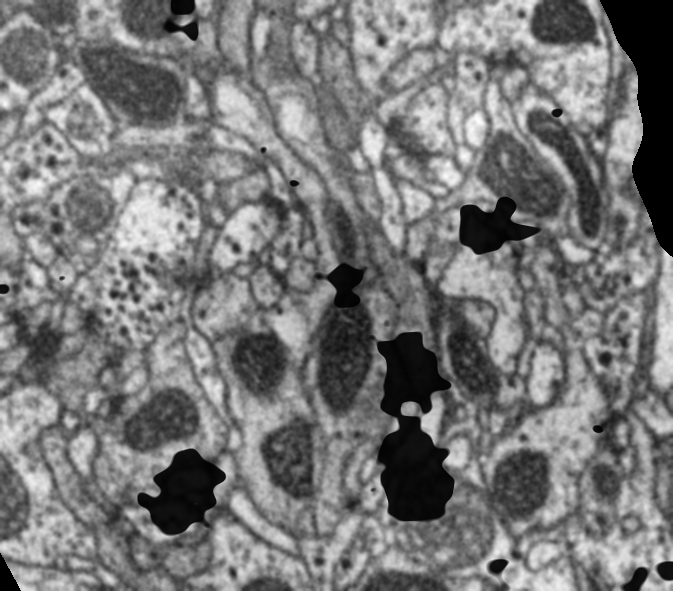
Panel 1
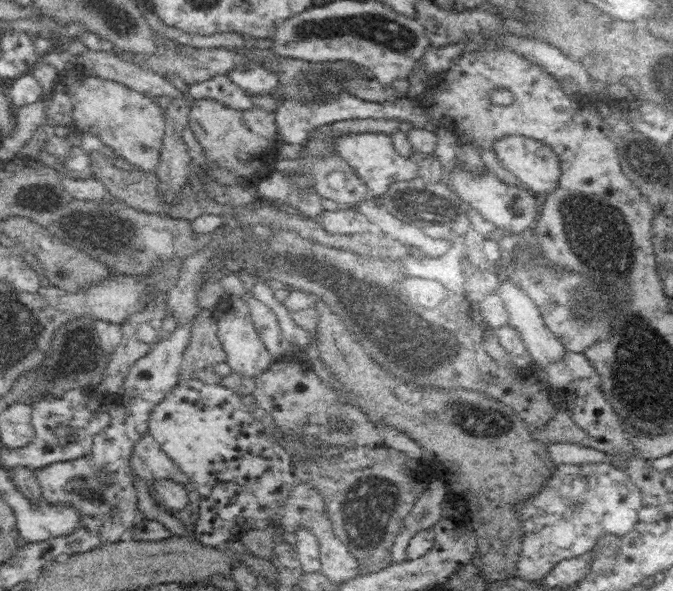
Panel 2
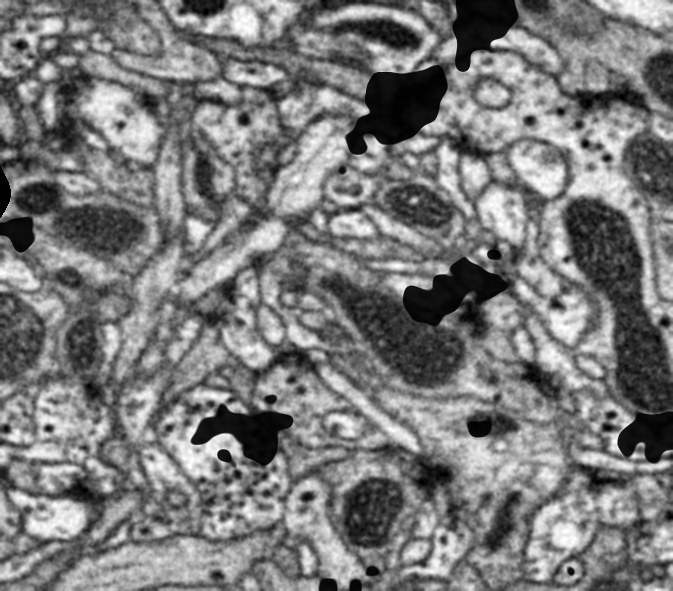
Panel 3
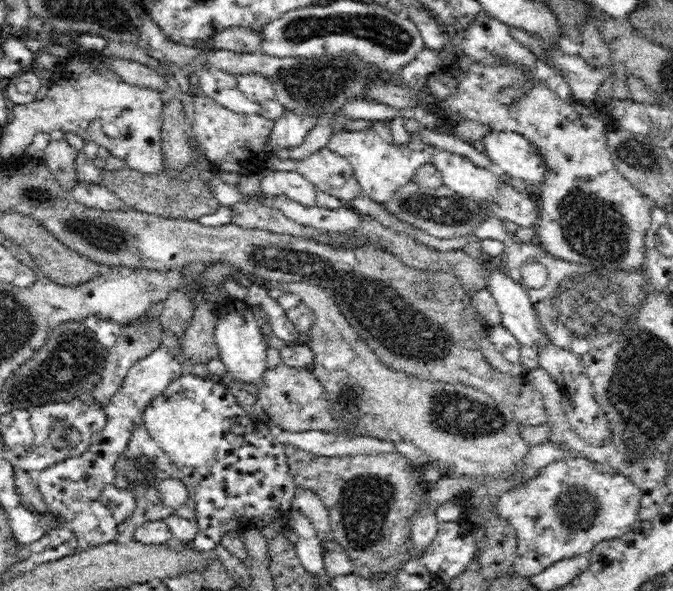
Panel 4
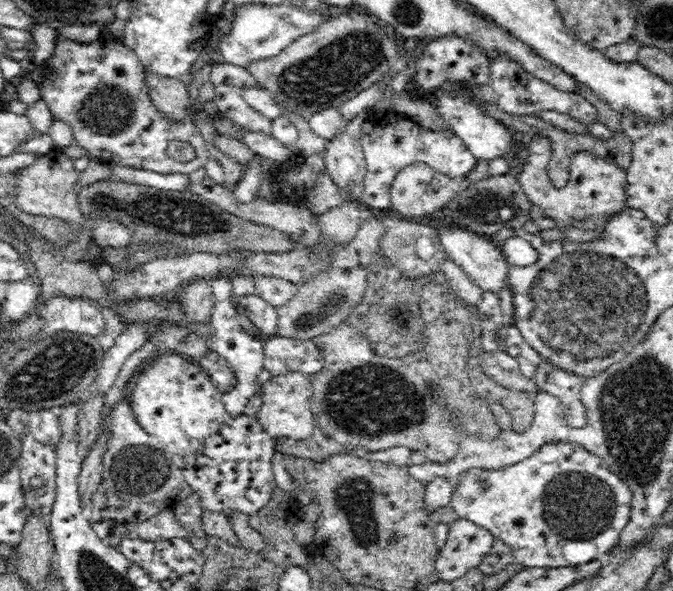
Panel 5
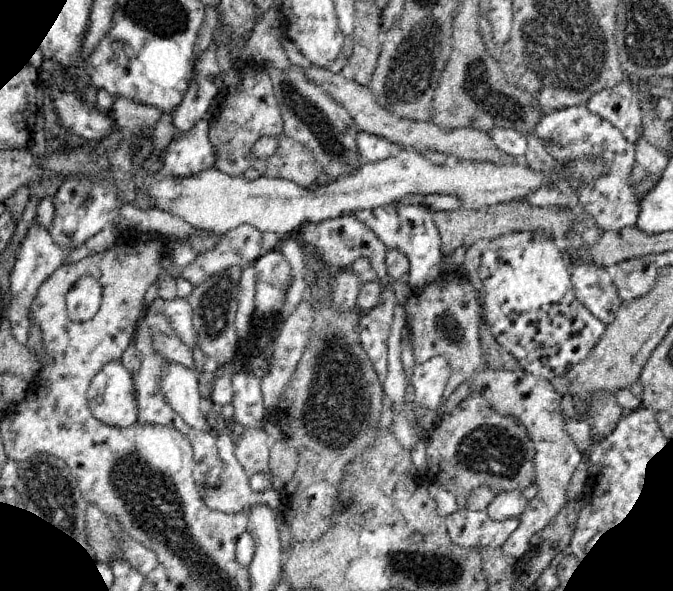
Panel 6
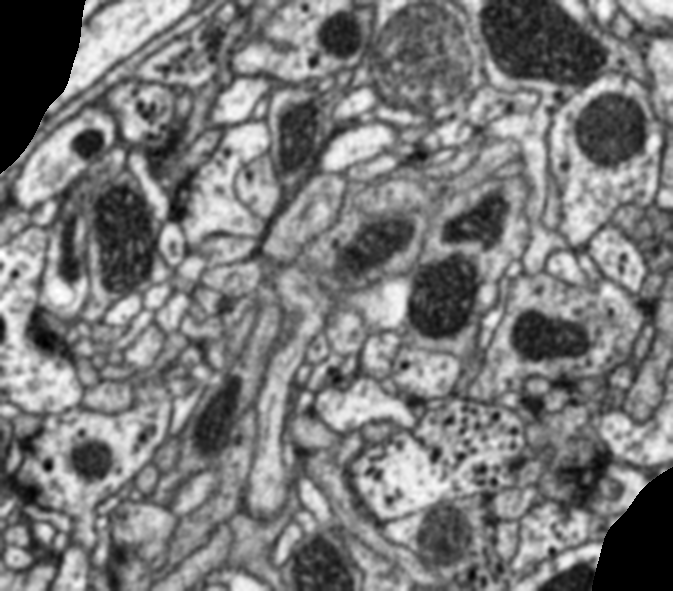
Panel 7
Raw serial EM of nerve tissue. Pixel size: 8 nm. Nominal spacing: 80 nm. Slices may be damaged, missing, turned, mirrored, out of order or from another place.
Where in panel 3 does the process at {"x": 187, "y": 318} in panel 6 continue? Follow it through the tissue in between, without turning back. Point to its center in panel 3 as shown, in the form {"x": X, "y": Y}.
{"x": 449, "y": 176}

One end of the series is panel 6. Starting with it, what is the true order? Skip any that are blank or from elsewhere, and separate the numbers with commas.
6, 3, 2, 4, 1, 7, 5

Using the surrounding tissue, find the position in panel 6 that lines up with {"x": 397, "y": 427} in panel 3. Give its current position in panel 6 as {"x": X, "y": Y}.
{"x": 408, "y": 421}

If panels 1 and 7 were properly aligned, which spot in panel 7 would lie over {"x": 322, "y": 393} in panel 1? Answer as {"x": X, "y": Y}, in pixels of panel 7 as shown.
{"x": 417, "y": 238}

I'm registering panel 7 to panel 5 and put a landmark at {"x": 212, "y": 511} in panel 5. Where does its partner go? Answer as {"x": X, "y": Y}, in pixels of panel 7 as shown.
{"x": 505, "y": 479}

